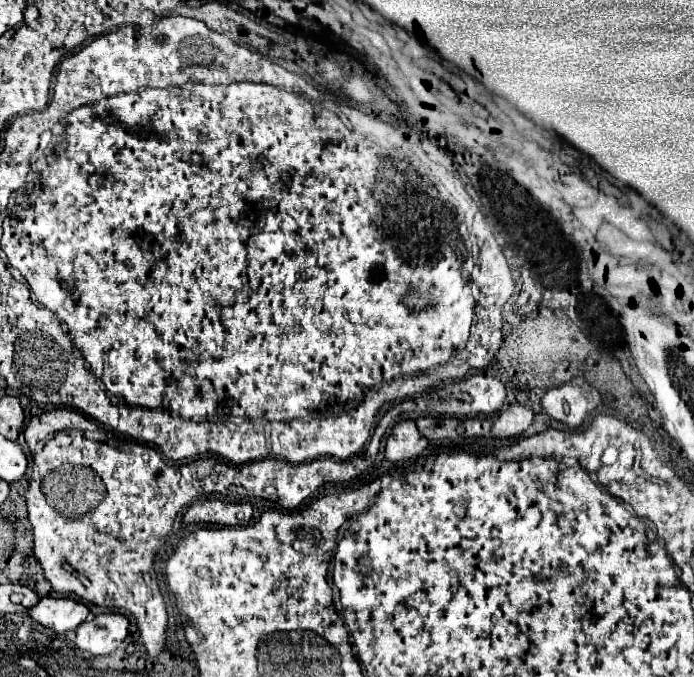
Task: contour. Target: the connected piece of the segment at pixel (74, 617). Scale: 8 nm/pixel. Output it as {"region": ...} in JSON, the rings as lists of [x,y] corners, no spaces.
{"region":[[[42,597],[36,607],[28,611],[28,615],[40,625],[52,629],[54,633],[74,631],[86,617],[88,607],[68,597]]]}

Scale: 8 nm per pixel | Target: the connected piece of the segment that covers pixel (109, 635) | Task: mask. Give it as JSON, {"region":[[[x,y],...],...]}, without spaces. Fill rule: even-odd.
{"region":[[[102,613],[88,617],[76,629],[76,647],[92,655],[112,653],[128,635],[128,619],[120,613]]]}

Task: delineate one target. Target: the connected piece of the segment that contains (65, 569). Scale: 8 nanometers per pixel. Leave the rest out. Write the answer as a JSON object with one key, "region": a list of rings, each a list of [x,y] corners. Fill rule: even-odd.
{"region":[[[52,409],[52,411],[44,411],[42,415],[36,415],[30,419],[30,423],[26,425],[24,429],[24,437],[26,437],[26,445],[28,449],[32,451],[32,459],[34,459],[34,465],[32,465],[32,477],[30,477],[30,487],[28,487],[28,493],[26,493],[26,507],[28,507],[28,521],[32,525],[32,533],[34,533],[34,557],[36,561],[40,563],[42,567],[43,575],[50,581],[52,589],[56,593],[62,593],[62,595],[76,595],[80,599],[84,599],[86,603],[94,603],[98,607],[108,607],[108,609],[124,609],[124,611],[130,611],[134,617],[136,617],[136,625],[138,625],[138,631],[140,631],[140,643],[142,647],[146,649],[146,653],[150,657],[158,657],[162,653],[168,651],[166,647],[166,631],[168,631],[168,613],[166,613],[166,603],[164,603],[164,597],[160,593],[160,587],[158,587],[158,577],[154,573],[154,557],[156,557],[156,551],[164,545],[166,541],[166,535],[170,533],[172,525],[174,525],[174,519],[178,515],[180,509],[188,507],[192,501],[196,501],[198,497],[202,495],[222,495],[222,497],[238,497],[238,499],[246,499],[246,497],[258,497],[258,499],[270,499],[272,503],[278,503],[282,505],[284,509],[294,509],[298,507],[308,495],[312,495],[320,485],[324,483],[338,483],[338,481],[350,481],[360,476],[363,471],[368,467],[368,460],[362,457],[356,457],[356,459],[350,459],[350,461],[334,461],[334,459],[316,459],[316,461],[310,461],[310,463],[300,463],[300,465],[292,465],[288,461],[280,461],[280,459],[264,459],[264,461],[254,461],[254,463],[248,463],[248,465],[226,465],[226,463],[220,463],[216,459],[198,459],[198,461],[190,461],[186,465],[170,465],[166,463],[162,457],[158,457],[158,451],[152,449],[152,447],[144,447],[142,443],[136,443],[136,441],[126,441],[126,439],[114,439],[110,437],[110,431],[106,433],[106,429],[94,425],[92,421],[86,421],[82,419],[84,415],[80,415],[78,411],[70,411],[70,409]],[[96,473],[102,481],[104,481],[104,487],[106,487],[106,495],[104,499],[94,507],[92,511],[92,497],[88,495],[88,475]]]}

